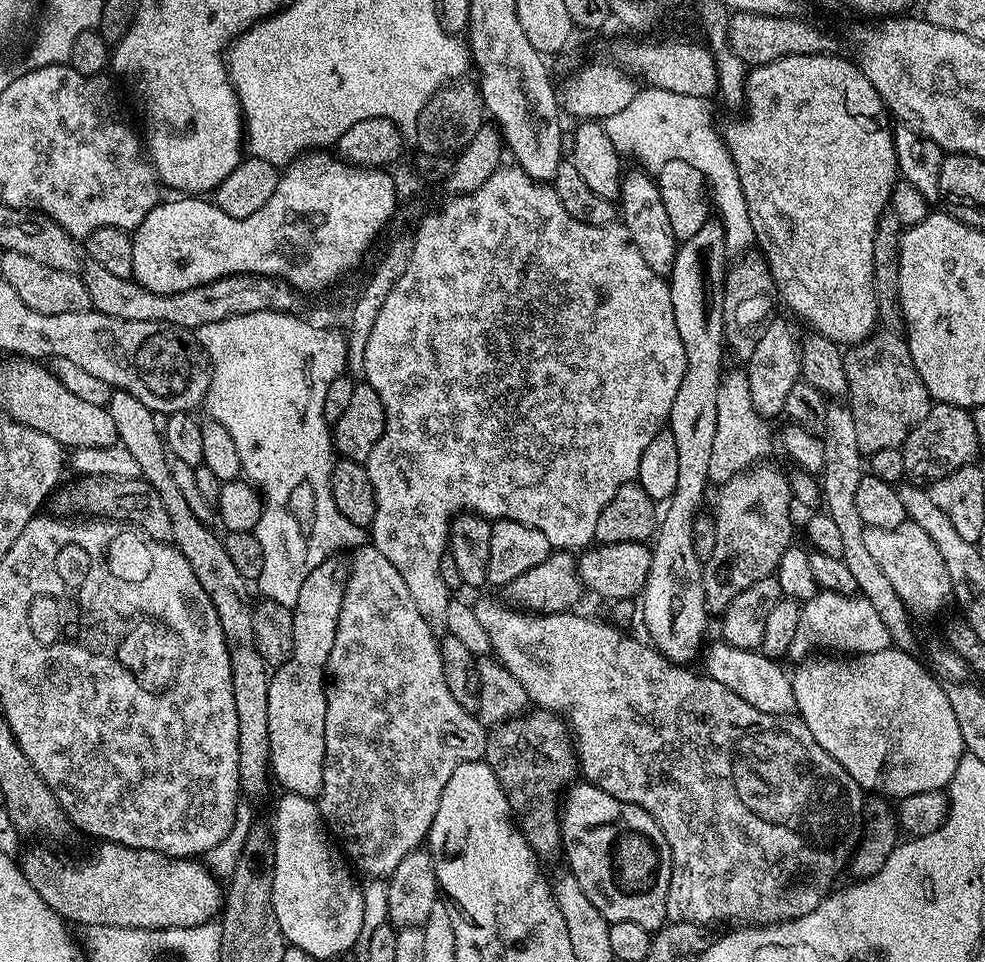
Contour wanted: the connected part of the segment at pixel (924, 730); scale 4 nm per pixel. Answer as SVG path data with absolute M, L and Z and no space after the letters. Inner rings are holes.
M896 647L861 656L848 654L843 658L816 654L805 659L797 667L801 667L797 672L791 673L799 719L804 721L818 746L837 760L842 770L846 770L865 793L903 798L947 789L954 778L954 770L958 770L958 762L966 754L945 685L927 667L924 669L916 658L913 653Z

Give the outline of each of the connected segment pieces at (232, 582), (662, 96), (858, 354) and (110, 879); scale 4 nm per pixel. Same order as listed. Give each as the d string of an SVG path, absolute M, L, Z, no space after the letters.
M123 390L113 391L107 406L110 418L114 418L116 439L138 461L140 476L158 490L166 514L170 514L171 543L190 562L190 570L202 582L202 590L210 594L214 610L218 610L218 622L222 622L222 634L230 654L230 678L234 678L234 710L238 710L238 778L243 795L260 796L270 784L270 666L262 658L254 638L254 599L248 593L249 581L238 574L237 567L226 554L223 539L215 536L209 525L203 524L186 502L182 490L174 483L174 477L166 463L168 449L164 447L164 434L158 423L157 413L152 412L134 394Z
M641 87L636 93L634 102L621 110L619 114L610 114L603 120L606 134L610 134L610 142L621 153L627 148L636 155L641 169L652 174L659 174L668 160L690 162L694 170L706 177L713 201L724 204L720 208L724 232L728 235L729 249L744 248L753 239L750 218L746 210L746 198L742 194L742 182L738 182L738 170L734 166L734 158L724 144L724 137L712 125L712 112L704 100L694 98L690 94L674 94L674 90Z
M877 330L844 352L844 369L848 383L846 405L853 414L861 451L864 454L871 454L878 450L901 447L905 438L914 430L914 426L918 426L918 422L926 418L934 403L922 378L918 378L918 370L914 370L907 339L896 330Z
M100 842L95 845L97 848L85 858L81 864L75 864L72 860L67 860L64 856L59 856L56 852L51 852L48 848L28 848L24 852L24 857L19 857L18 863L21 872L28 879L28 887L46 906L50 906L69 925L75 926L122 926L123 928L193 928L198 924L206 924L215 921L221 915L224 902L225 889L221 881L211 868L205 866L196 858L173 858L164 852L154 850L142 850L141 848L131 848L121 844L109 844Z

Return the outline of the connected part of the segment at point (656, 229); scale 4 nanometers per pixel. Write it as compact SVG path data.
M635 171L623 173L620 181L618 216L630 234L634 246L638 246L638 254L642 254L646 266L650 266L654 274L667 278L672 275L678 241L670 226L670 217L666 215L666 205L662 203L659 183L647 171Z

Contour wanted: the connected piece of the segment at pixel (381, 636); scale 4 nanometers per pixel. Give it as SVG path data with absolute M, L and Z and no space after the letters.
M360 546L355 549L355 552L356 557L351 557L350 560L348 584L344 587L344 597L342 598L342 610L338 614L338 634L334 634L334 646L330 649L330 658L328 659L326 673L326 698L328 699L326 702L326 754L324 755L324 769L322 770L322 790L318 797L318 803L320 817L324 820L325 829L334 837L335 843L339 845L343 855L350 861L351 867L357 873L365 872L365 877L368 878L387 878L392 875L392 871L398 866L398 862L402 862L402 858L406 858L406 854L410 854L425 843L430 826L434 822L434 814L438 812L438 798L442 798L442 790L446 790L446 782L450 782L450 774L454 774L454 770L458 770L458 766L462 766L462 762L484 759L484 751L488 745L488 732L485 725L481 724L473 713L467 712L462 706L458 706L454 694L450 694L450 686L446 686L446 674L442 670L437 633L426 622L426 618L422 618L422 614L418 614L418 606L414 606L414 598L410 598L410 590L406 590L406 582L402 582L402 574L398 574L398 570L394 570L394 566L390 566L387 558L374 547Z

